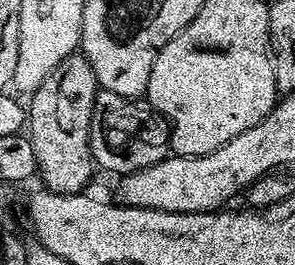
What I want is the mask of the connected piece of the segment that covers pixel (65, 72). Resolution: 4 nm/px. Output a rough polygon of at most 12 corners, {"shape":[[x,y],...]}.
{"shape":[[68,56],[30,93],[38,179],[79,194],[91,180],[97,85]]}

